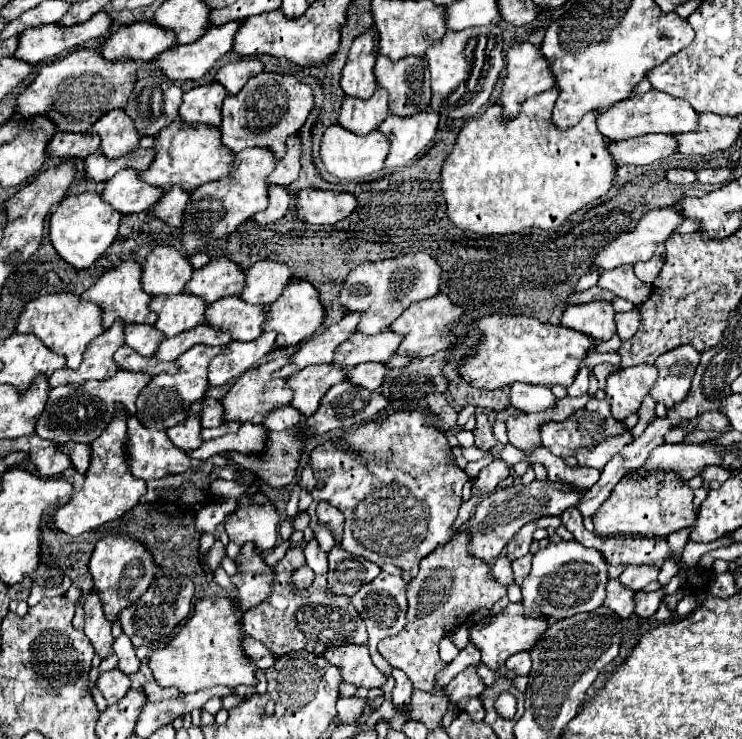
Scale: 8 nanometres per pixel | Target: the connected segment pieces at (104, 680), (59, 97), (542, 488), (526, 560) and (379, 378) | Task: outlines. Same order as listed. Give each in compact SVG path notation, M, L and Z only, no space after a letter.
M112 669L112 671L106 671L98 677L98 689L102 691L104 699L108 701L108 705L114 705L118 703L130 689L130 677L124 675L120 669Z
M78 49L78 51L72 51L68 55L64 55L62 59L50 63L50 65L42 65L38 77L22 91L22 95L18 97L18 113L22 115L20 119L30 119L34 115L46 115L50 117L58 131L74 131L74 133L86 133L106 111L112 111L112 109L124 109L128 99L130 99L130 93L134 89L134 83L136 83L136 61L132 59L114 59L114 61L108 61L102 57L100 49Z
M532 481L530 485L512 485L508 489L496 489L488 497L482 497L476 507L474 519L468 521L468 533L472 535L470 551L480 559L486 559L486 563L492 563L522 525L536 521L544 515L562 515L564 509L578 505L582 497L584 491L572 489L570 485L558 481Z
M528 553L528 555L524 555L524 557L516 559L516 561L512 561L512 569L514 569L514 581L518 585L522 585L526 573L532 569L532 553Z
M360 363L358 367L350 369L350 381L354 385L362 385L366 389L378 389L378 387L382 387L388 371L390 371L390 367L384 363Z

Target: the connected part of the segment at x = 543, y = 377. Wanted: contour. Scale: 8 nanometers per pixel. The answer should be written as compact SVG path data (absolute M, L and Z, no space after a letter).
M490 315L476 321L476 327L482 333L478 351L466 359L466 363L458 369L458 373L472 385L484 389L508 387L510 383L516 381L548 387L558 383L568 387L578 375L580 363L586 359L588 351L594 349L594 339L590 339L588 335L566 329L562 325L532 321L530 317Z

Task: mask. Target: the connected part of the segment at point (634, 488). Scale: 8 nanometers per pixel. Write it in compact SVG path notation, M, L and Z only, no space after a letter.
M668 471L650 473L648 479L622 479L610 499L596 511L594 527L602 537L610 535L640 535L640 537L668 537L674 531L692 527L696 511L692 505L694 493L680 479Z

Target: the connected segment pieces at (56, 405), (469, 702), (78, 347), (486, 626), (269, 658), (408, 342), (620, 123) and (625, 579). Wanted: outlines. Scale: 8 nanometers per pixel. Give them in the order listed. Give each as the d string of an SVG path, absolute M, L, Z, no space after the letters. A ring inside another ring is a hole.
M118 371L114 377L102 379L102 381L86 381L82 385L54 387L50 391L46 409L38 419L36 433L42 439L52 439L58 443L66 443L66 441L92 443L114 419L116 411L120 409L120 403L124 405L128 415L136 413L136 397L150 381L152 381L152 375L148 375L148 373Z
M472 697L472 699L462 699L460 703L458 703L458 707L460 709L464 709L474 721L482 721L484 719L484 715L486 715L486 709L484 709L484 705L482 705L482 699L480 697Z
M54 293L54 295L44 295L34 301L30 301L18 319L16 325L18 333L34 333L40 337L40 341L50 347L52 351L66 355L66 365L70 369L80 367L82 355L88 347L88 343L104 333L102 327L102 307L96 303L90 303L82 299L80 295L74 293Z
M510 603L494 619L476 623L470 631L470 639L482 651L482 663L496 671L500 665L506 663L506 659L510 655L534 647L534 643L546 633L548 627L550 627L548 617L528 617L528 615L524 615L524 603Z
M244 635L242 647L244 647L246 655L250 655L252 659L258 661L258 667L260 667L260 669L268 669L268 667L278 659L278 655L274 655L266 645L262 645L260 641L252 639L250 635Z
M438 293L430 299L412 303L390 327L394 333L406 335L406 339L402 341L402 347L398 347L398 353L408 353L414 357L426 357L426 355L434 355L436 351L444 351L444 349L454 347L458 341L462 341L462 337L458 337L452 331L452 325L460 323L464 313L466 313L466 309L462 305L454 305L452 299L444 293Z
M650 89L644 95L636 95L626 101L620 101L612 105L610 109L602 111L598 117L600 133L612 141L630 139L630 137L638 137L646 133L686 133L686 131L694 131L696 127L698 127L698 113L687 101L670 97L668 93L656 91L656 89Z
M628 565L628 567L624 569L624 573L620 575L620 579L622 579L622 583L624 583L626 587L640 591L640 589L644 589L650 581L656 581L656 579L658 579L658 573L660 573L660 567L656 569L654 565L638 565L638 567Z

